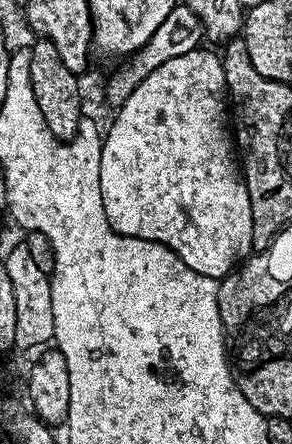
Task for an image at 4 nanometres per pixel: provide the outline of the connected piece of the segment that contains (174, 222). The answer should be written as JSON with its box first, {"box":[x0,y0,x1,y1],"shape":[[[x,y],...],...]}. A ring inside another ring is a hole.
{"box":[99,47,253,279],"shape":[[[198,47],[188,51],[187,55],[168,60],[139,83],[139,87],[135,88],[131,97],[116,110],[115,115],[117,118],[114,119],[113,126],[104,134],[99,163],[99,187],[103,195],[103,207],[113,230],[124,237],[138,237],[167,246],[171,251],[175,251],[175,255],[179,255],[179,259],[183,259],[183,263],[187,263],[187,267],[191,267],[191,271],[199,271],[199,275],[220,279],[233,272],[238,263],[244,262],[253,253],[253,224],[251,195],[247,191],[245,175],[235,152],[235,137],[227,116],[227,86],[220,56],[216,52],[208,53],[205,47]]]}

